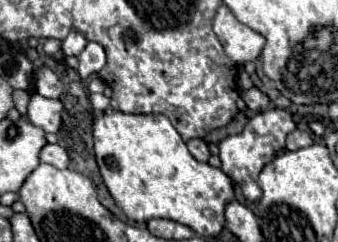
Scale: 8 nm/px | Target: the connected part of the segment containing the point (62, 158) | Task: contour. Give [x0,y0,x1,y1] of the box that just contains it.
[39,144,69,168]

